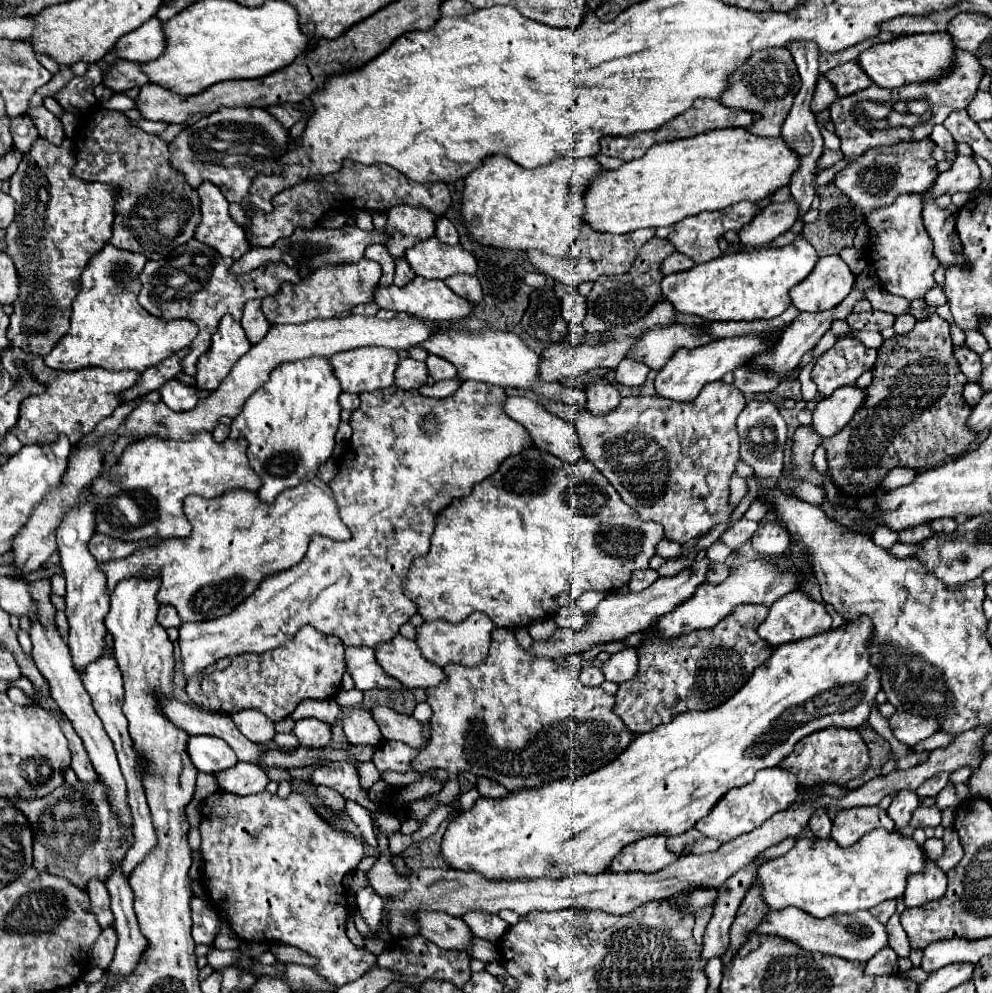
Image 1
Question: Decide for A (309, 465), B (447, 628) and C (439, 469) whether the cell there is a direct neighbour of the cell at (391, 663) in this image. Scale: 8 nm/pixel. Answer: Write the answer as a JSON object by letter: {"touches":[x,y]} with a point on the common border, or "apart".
{"A":"apart","B":{"touches":[425,657]},"C":{"touches":[385,641]}}

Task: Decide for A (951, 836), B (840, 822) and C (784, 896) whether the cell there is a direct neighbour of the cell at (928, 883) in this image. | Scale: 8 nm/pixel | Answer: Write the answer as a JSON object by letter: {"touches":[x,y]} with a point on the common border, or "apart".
{"A":{"touches":[939,867]},"B":"apart","C":{"touches":[913,873]}}

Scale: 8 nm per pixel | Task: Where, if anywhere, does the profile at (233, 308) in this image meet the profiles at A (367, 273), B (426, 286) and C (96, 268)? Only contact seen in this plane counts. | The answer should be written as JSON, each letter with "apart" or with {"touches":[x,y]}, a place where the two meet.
{"A":{"touches":[280,288]},"B":"apart","C":{"touches":[160,318]}}

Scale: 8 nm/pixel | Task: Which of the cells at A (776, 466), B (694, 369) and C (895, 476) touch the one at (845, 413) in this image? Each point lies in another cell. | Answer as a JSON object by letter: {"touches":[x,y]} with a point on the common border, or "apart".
{"A":"apart","B":"apart","C":"apart"}

